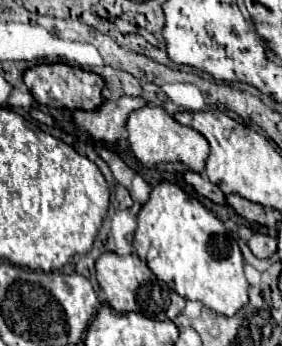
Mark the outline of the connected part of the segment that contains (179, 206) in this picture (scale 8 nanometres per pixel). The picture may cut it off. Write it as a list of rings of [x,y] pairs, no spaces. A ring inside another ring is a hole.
[[[159,182],[151,190],[149,200],[141,206],[141,212],[137,216],[137,230],[135,230],[133,246],[139,254],[139,258],[149,264],[153,274],[187,300],[199,300],[201,304],[205,304],[207,308],[211,308],[223,316],[233,316],[249,300],[247,298],[249,284],[243,274],[243,256],[241,256],[237,242],[229,242],[223,222],[213,212],[209,212],[199,200],[187,196],[175,184]],[[151,248],[157,250],[157,256],[149,254]]]

